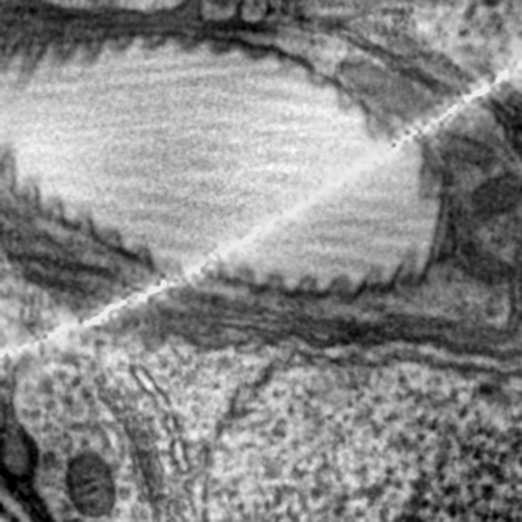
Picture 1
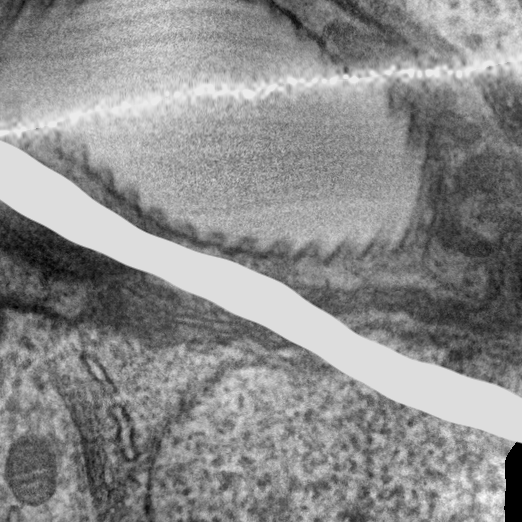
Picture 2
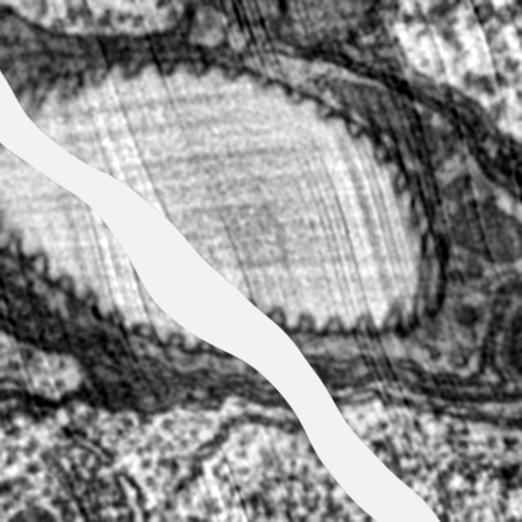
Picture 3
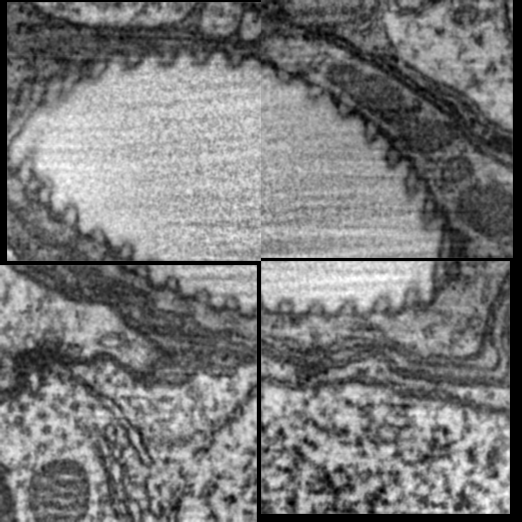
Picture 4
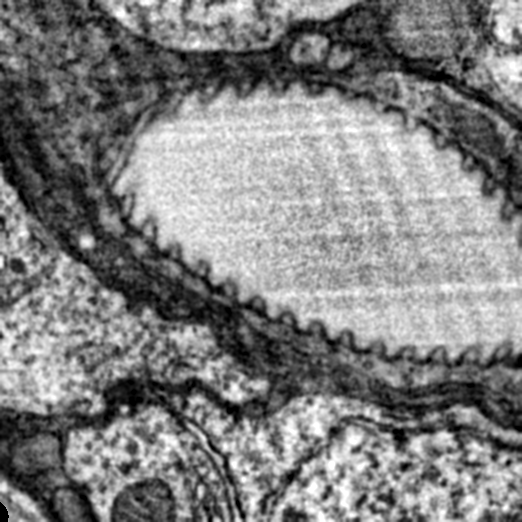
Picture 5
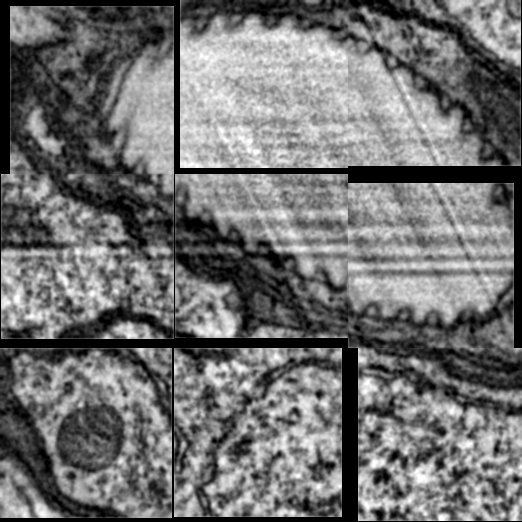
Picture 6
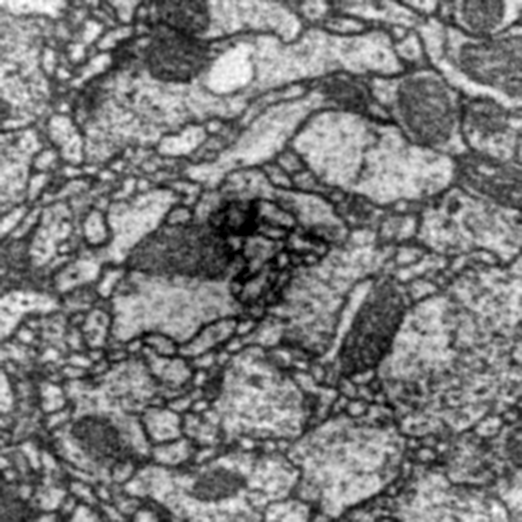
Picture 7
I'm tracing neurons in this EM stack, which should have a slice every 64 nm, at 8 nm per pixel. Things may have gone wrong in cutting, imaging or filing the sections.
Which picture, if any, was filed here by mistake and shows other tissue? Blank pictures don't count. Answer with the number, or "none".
7

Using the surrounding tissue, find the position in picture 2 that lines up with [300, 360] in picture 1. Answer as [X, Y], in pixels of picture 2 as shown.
[252, 359]

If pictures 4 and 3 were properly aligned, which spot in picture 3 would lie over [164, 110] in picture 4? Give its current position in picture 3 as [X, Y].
[158, 122]

